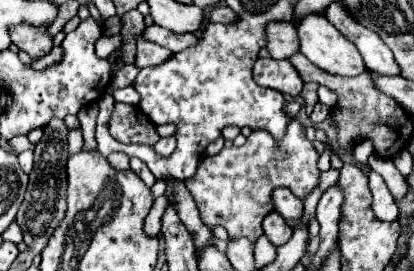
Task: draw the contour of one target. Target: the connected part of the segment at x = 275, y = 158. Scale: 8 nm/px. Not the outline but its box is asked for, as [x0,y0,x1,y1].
[186,120,318,242]

